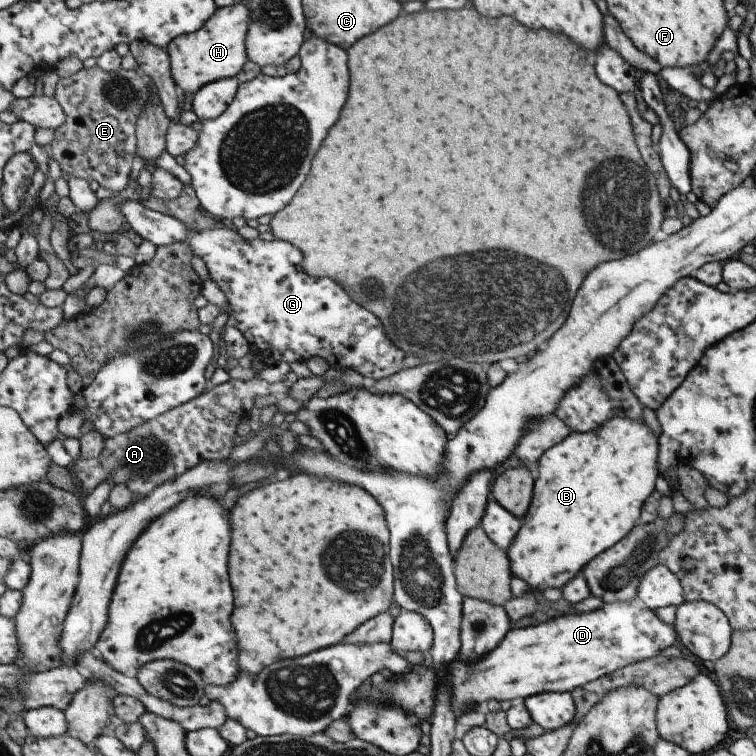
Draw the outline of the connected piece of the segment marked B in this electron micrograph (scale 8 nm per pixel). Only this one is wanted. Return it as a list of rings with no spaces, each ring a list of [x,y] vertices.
[[[613,416],[613,418],[617,418],[617,420],[609,422],[609,426],[605,426],[605,430],[593,430],[593,432],[585,432],[585,434],[573,432],[565,442],[561,442],[561,446],[555,446],[553,450],[549,450],[549,454],[545,454],[545,458],[542,457],[541,462],[539,462],[541,470],[536,472],[536,480],[537,478],[539,480],[537,480],[537,494],[534,494],[532,502],[531,508],[533,510],[529,510],[529,514],[523,519],[520,534],[517,534],[516,541],[513,542],[513,546],[507,551],[512,563],[512,576],[523,578],[535,590],[544,591],[546,588],[562,590],[567,582],[571,582],[573,578],[582,574],[585,566],[593,558],[596,558],[600,553],[604,553],[606,549],[613,546],[615,542],[620,541],[621,538],[625,537],[625,534],[629,533],[629,530],[634,528],[635,520],[641,514],[641,506],[643,506],[645,498],[653,492],[653,480],[655,480],[655,476],[659,475],[659,466],[657,466],[659,444],[657,437],[655,437],[654,432],[644,422],[635,422],[635,420],[621,418],[621,416]]]

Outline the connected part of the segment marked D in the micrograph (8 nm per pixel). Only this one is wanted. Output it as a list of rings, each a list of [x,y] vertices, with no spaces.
[[[603,602],[602,606],[592,611],[575,614],[567,612],[564,616],[553,618],[535,626],[510,630],[507,637],[499,644],[495,651],[479,658],[477,662],[455,660],[449,670],[445,684],[451,688],[453,694],[453,710],[459,717],[469,710],[469,706],[479,706],[484,709],[489,700],[505,702],[509,700],[527,700],[529,696],[543,692],[573,692],[581,686],[629,664],[657,656],[659,652],[671,647],[679,638],[675,634],[672,624],[660,621],[649,608],[641,609],[636,602]]]

